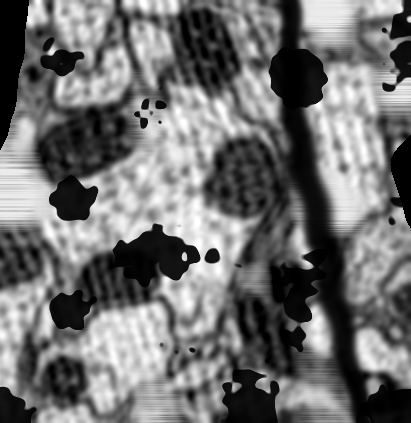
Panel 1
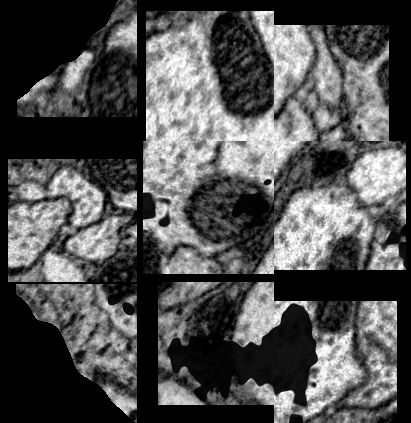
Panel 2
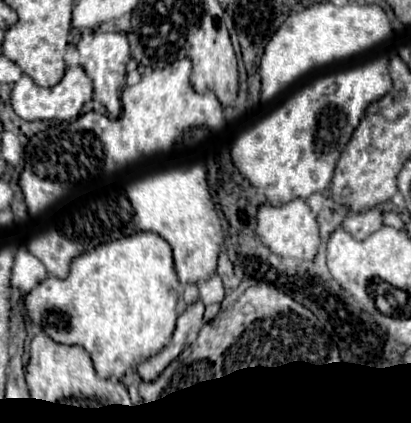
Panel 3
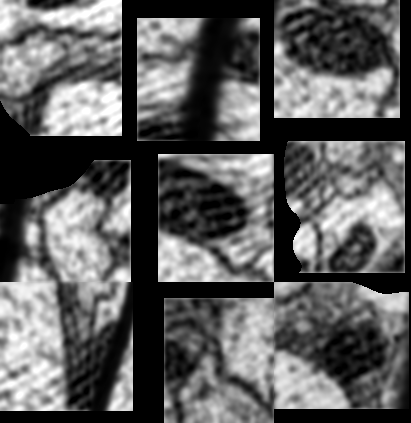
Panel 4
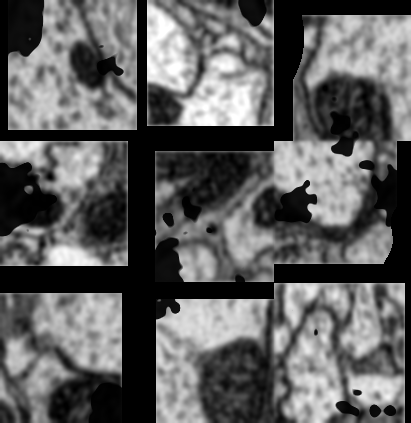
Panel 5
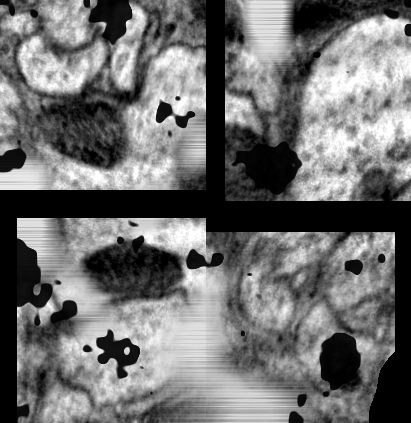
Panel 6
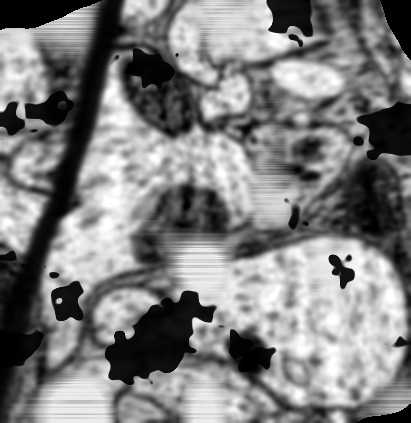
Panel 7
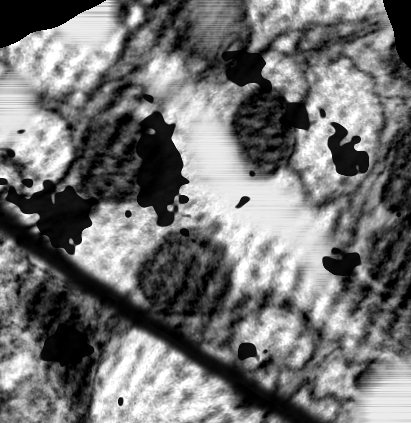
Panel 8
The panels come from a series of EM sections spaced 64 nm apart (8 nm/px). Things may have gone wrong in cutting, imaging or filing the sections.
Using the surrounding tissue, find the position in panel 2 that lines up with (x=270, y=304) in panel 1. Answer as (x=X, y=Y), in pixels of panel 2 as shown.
(x=339, y=146)

